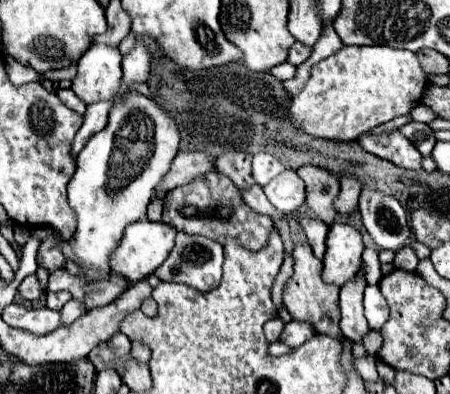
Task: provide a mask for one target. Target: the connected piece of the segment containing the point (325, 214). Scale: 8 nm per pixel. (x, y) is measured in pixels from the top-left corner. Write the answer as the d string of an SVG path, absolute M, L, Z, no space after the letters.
M303 165L297 169L297 175L305 181L309 211L323 223L331 225L337 217L333 199L339 193L339 179L329 175L327 169L317 169L317 165Z

